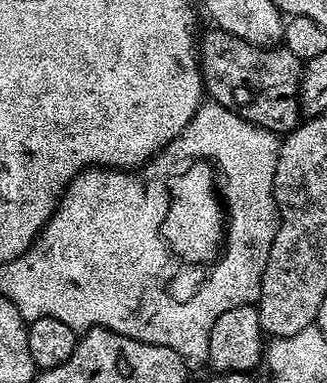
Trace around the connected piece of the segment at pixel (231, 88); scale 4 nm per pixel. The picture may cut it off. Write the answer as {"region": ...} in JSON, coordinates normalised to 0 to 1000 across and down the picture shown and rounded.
{"region":[[[642,70],[642,84],[609,104],[609,164],[615,170],[615,214],[636,258],[654,272],[694,277],[731,308],[795,334],[813,334],[850,350],[881,350],[908,332],[924,311],[920,287],[920,191],[927,162],[890,141],[869,120],[795,125],[768,110],[743,110],[743,99],[719,99],[719,89],[694,89],[679,73]]]}

